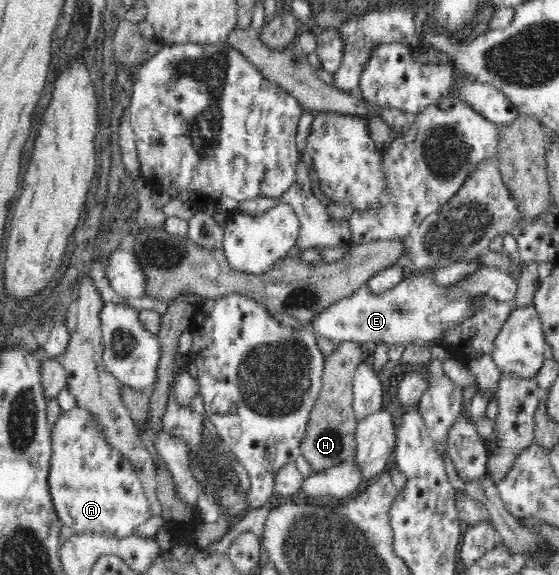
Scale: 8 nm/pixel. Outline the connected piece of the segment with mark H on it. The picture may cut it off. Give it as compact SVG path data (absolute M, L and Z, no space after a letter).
M344 341L335 343L334 349L322 359L321 389L307 419L300 451L310 464L312 473L335 468L344 461L352 461L357 454L357 419L354 410L353 379L358 364L366 359L362 343Z

